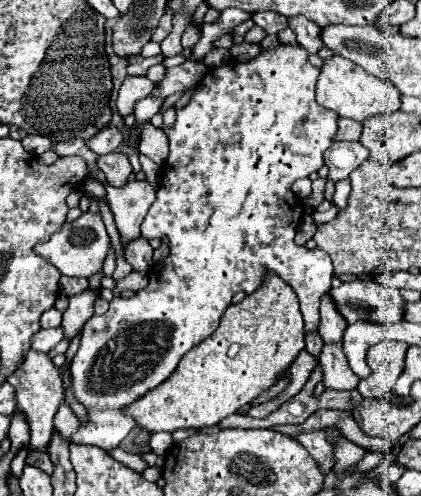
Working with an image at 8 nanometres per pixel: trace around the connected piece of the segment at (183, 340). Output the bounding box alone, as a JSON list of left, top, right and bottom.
[70,45,338,451]

